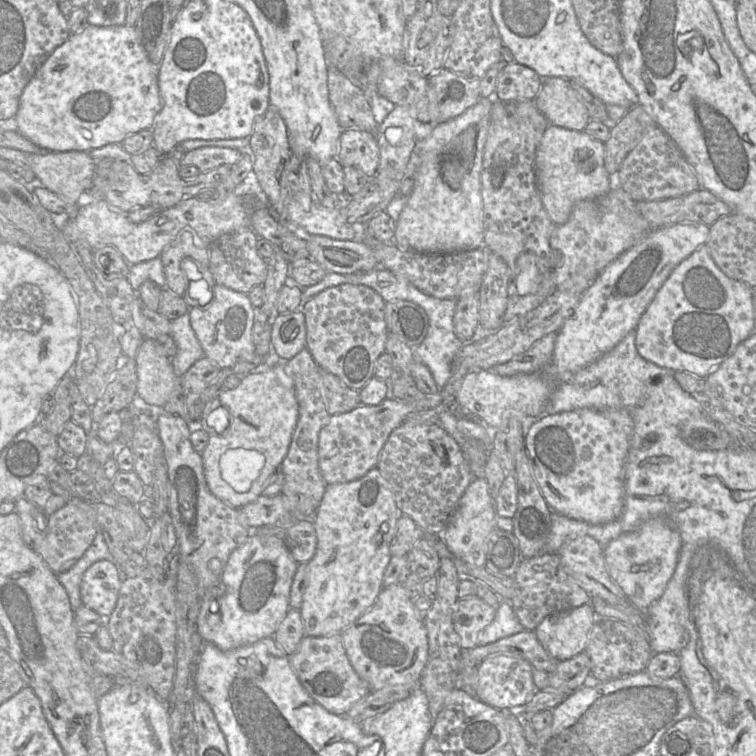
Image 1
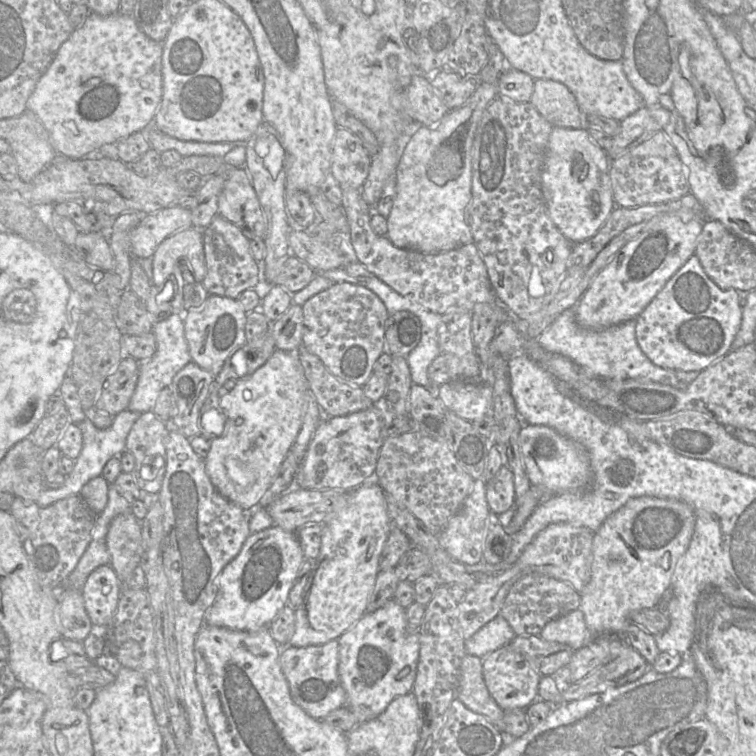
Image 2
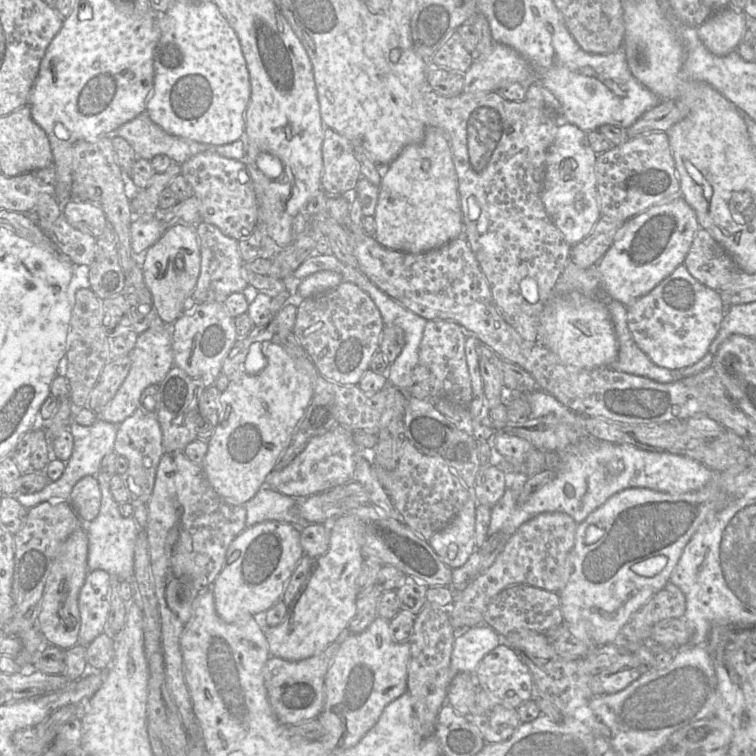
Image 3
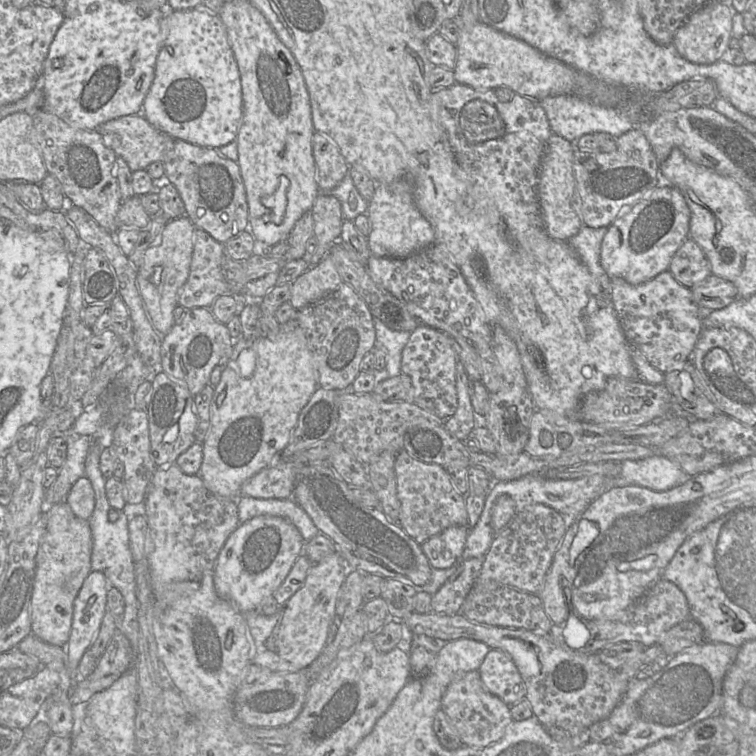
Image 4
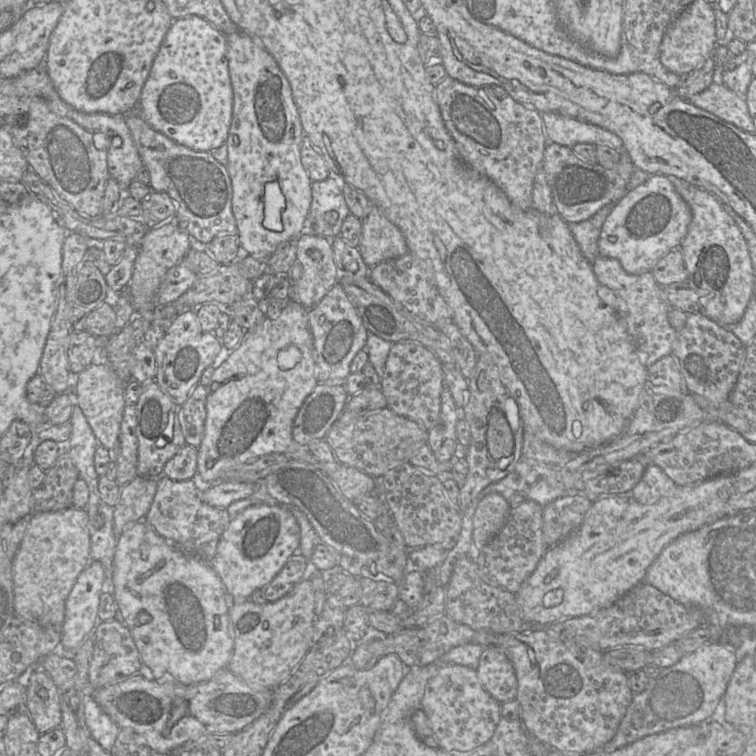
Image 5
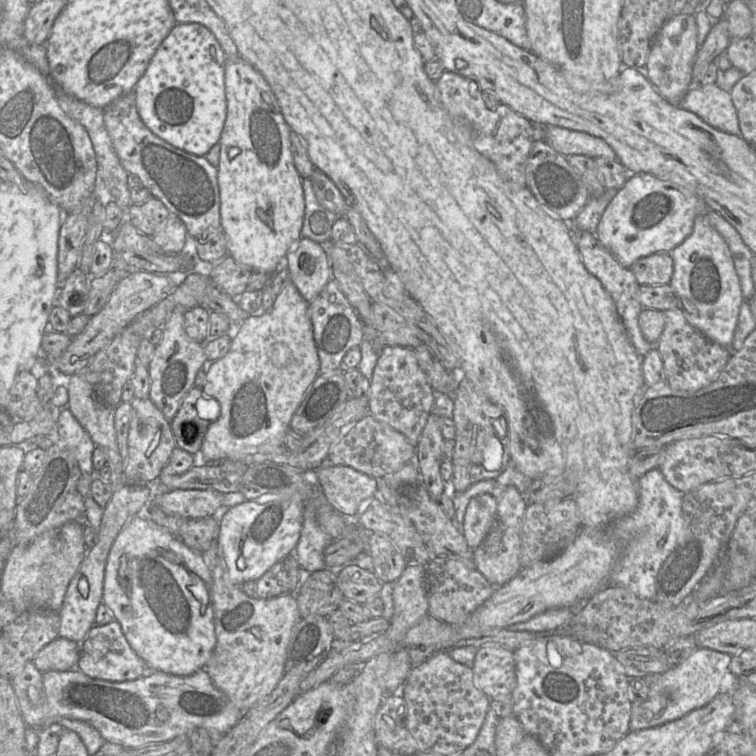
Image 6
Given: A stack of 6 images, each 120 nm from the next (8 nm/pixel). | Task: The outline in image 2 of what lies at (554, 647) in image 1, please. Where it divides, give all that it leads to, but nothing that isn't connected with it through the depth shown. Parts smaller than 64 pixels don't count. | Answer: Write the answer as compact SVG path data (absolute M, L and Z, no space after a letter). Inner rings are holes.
M580 609L550 620L541 630L540 638L566 644L576 651L591 640L591 633Z

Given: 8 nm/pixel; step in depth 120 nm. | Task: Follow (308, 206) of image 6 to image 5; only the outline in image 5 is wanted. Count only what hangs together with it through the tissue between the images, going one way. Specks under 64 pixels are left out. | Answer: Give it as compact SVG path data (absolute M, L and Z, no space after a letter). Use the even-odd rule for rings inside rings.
M338 175L312 183L312 204L307 219L307 232L334 240L350 210L343 189L348 185Z

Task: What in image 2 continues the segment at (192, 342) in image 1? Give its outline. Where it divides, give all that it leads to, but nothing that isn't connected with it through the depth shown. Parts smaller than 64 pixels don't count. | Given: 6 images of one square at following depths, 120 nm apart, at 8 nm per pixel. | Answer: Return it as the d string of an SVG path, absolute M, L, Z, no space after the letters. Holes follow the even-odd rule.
M172 314L167 319L154 324L151 332L155 337L156 350L151 357L139 361L138 379L127 409L138 413L152 411L160 391L169 386L173 377L192 361L184 335L182 316Z

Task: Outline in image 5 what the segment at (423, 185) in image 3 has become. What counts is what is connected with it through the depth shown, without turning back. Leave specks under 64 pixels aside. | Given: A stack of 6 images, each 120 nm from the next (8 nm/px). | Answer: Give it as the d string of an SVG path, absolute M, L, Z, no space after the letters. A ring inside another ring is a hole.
M372 206L370 213L363 220L358 248L368 267L374 267L409 252L403 233L376 206Z

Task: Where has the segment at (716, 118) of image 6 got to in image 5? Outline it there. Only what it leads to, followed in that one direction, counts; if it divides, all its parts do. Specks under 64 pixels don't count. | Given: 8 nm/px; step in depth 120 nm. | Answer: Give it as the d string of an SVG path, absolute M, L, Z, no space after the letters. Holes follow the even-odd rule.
M714 81L707 89L688 101L745 132L755 133L755 126L745 98L720 81Z

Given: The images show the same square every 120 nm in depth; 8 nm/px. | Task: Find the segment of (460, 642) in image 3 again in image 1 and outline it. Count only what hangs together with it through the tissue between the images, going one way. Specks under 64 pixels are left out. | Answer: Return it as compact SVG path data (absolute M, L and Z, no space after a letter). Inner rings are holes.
M503 599L492 623L479 632L477 646L493 643L523 630L524 627L519 622L510 599Z

